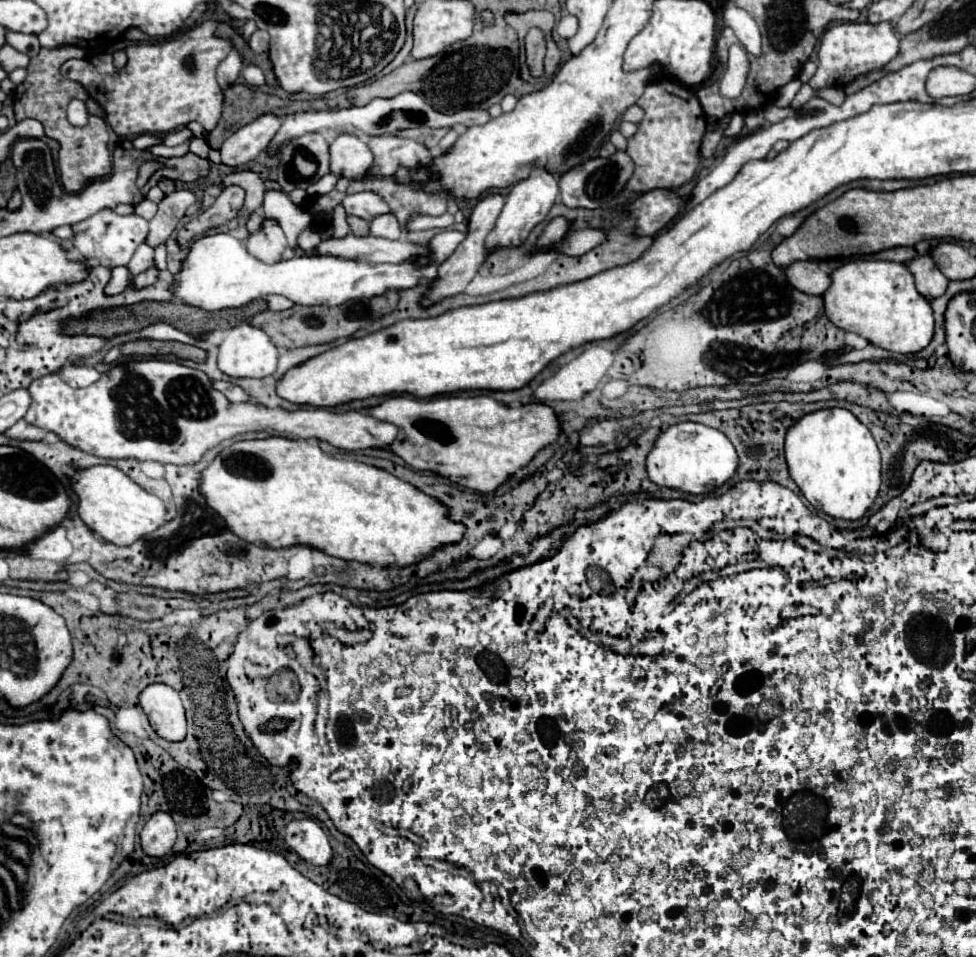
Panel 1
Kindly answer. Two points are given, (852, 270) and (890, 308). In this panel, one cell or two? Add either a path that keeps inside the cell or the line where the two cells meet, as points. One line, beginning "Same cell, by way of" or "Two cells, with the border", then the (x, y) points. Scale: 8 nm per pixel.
Same cell, by way of (873, 289)

